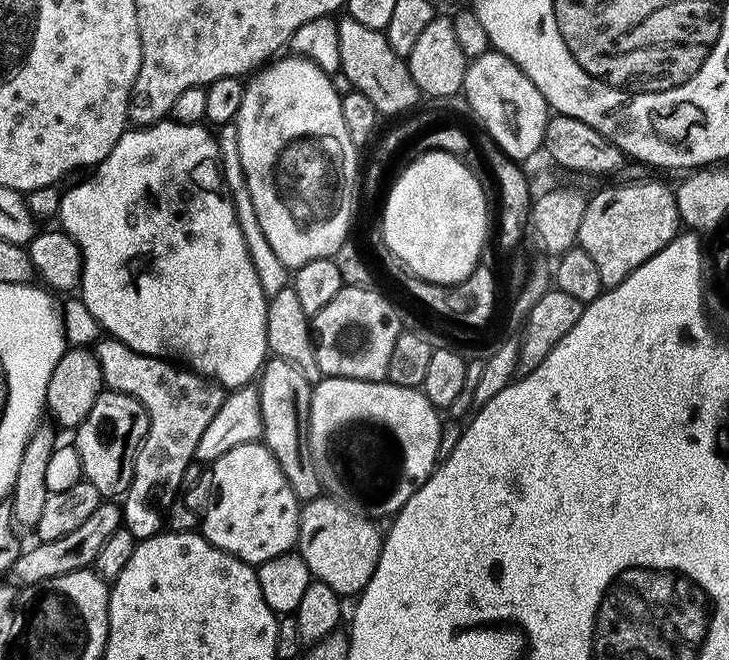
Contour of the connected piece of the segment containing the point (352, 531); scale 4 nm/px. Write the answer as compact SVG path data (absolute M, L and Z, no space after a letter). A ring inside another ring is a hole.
M326 499L312 500L301 507L298 517L298 554L317 581L332 587L341 597L357 595L364 591L378 566L384 536L381 529L380 532L376 529L375 519L359 511L351 512L343 508L339 499Z

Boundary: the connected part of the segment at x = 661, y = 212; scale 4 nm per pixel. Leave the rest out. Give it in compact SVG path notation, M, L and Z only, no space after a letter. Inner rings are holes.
M648 179L623 182L617 188L604 188L588 196L586 214L582 214L578 247L586 250L594 266L598 266L598 275L605 289L615 288L635 268L662 251L681 231L675 191Z

